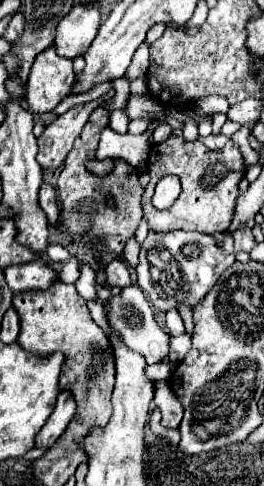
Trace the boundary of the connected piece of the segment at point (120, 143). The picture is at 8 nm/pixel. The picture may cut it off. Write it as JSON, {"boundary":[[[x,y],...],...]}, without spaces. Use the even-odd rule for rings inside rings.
{"boundary":[[[153,120],[147,128],[147,132],[139,134],[139,136],[131,136],[131,134],[117,134],[111,128],[105,128],[99,140],[99,148],[97,148],[97,160],[107,160],[107,158],[125,158],[131,166],[135,168],[143,168],[147,165],[150,144],[149,136],[153,134],[153,130],[157,126],[161,126],[163,120]]]}

